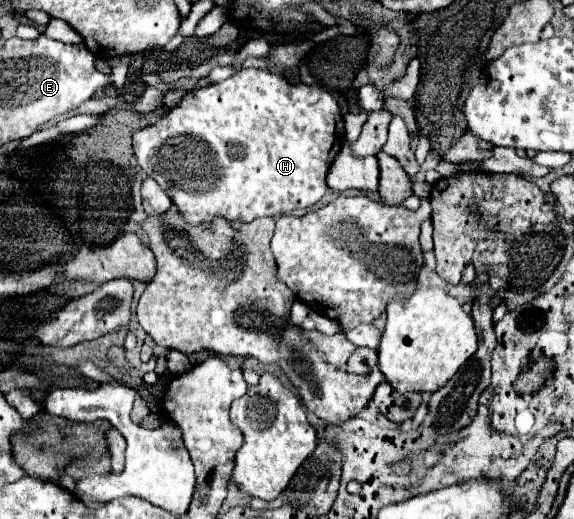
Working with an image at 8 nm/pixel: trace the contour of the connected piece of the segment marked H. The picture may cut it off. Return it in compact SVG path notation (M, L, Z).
M242 69L234 77L222 81L222 83L212 83L210 87L188 91L186 97L182 99L182 103L178 107L170 109L170 113L164 115L162 119L158 119L156 125L144 127L144 129L134 133L134 155L138 159L140 169L148 177L152 177L168 193L172 203L178 207L180 215L184 215L184 219L190 221L192 225L210 225L218 217L222 217L226 221L250 223L258 217L286 215L294 209L312 207L314 203L318 203L322 199L322 195L328 189L326 173L328 173L328 167L332 165L334 157L342 149L342 145L344 145L344 121L342 121L342 115L340 115L338 101L328 91L324 91L320 87L310 87L310 85L304 85L304 83L292 85L286 79L282 79L280 75L266 71L266 69Z

